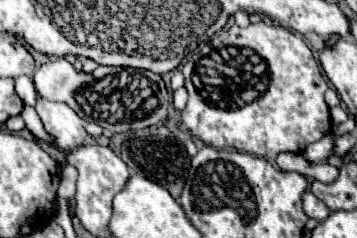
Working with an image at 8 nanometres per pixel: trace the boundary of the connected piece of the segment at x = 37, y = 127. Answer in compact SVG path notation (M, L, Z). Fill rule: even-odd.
M24 106L22 118L24 118L24 122L26 122L26 128L28 128L34 136L38 136L38 138L48 140L50 144L54 144L54 140L50 140L50 136L46 136L46 130L44 130L42 120L38 120L38 114L34 112L34 106Z

